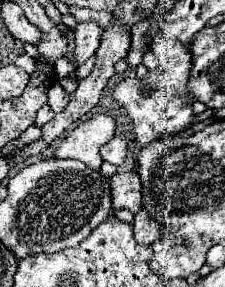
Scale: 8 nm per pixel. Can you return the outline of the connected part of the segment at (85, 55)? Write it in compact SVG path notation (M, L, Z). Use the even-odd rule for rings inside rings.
M84 22L74 28L74 36L76 36L74 60L78 66L82 66L90 56L94 56L96 48L100 46L102 28L96 22Z

